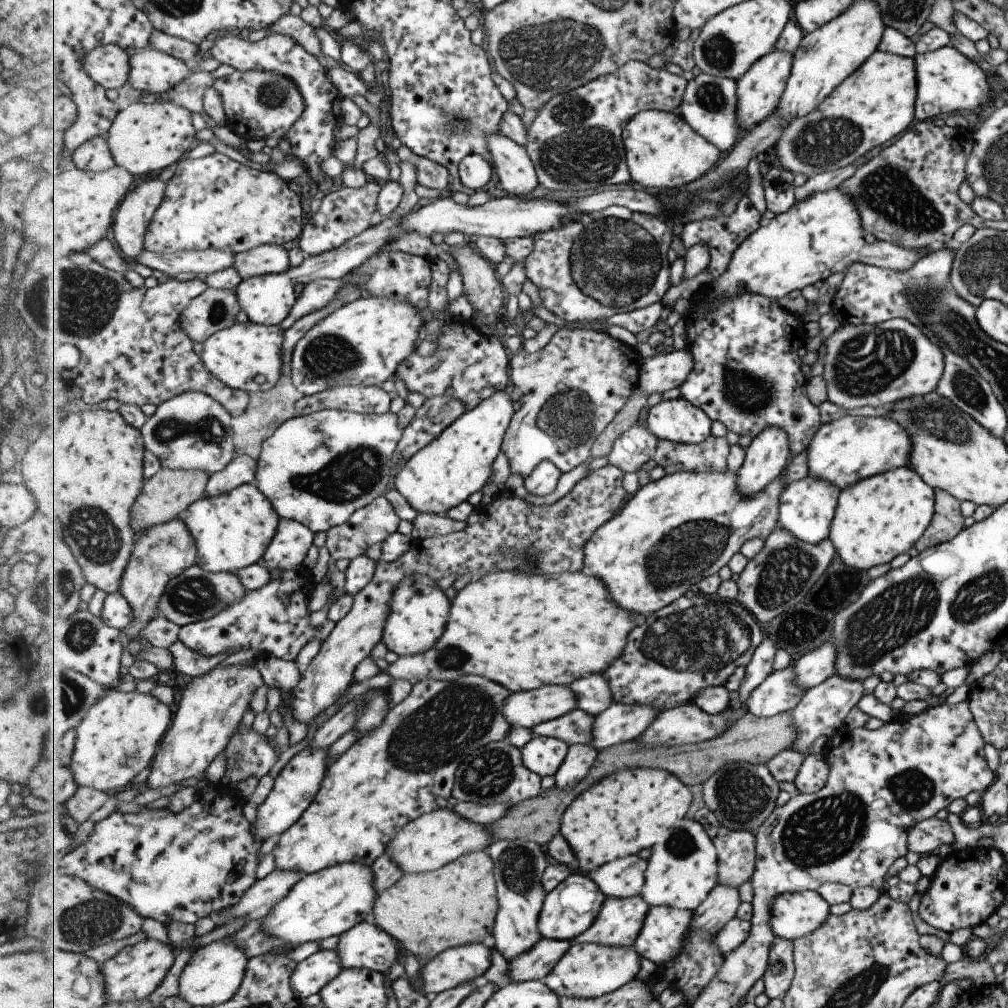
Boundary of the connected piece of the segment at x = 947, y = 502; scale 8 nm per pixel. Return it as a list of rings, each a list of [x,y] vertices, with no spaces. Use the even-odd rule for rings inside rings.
[[[934,489],[934,507],[931,522],[915,541],[917,552],[951,540],[964,526],[959,513],[959,503],[951,494]]]

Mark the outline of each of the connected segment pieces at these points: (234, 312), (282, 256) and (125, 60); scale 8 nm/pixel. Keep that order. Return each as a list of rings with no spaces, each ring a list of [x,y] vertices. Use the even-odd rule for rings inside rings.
[[[208,287],[183,311],[181,324],[195,342],[207,342],[219,331],[237,324],[242,306],[232,290]]]
[[[261,245],[236,255],[234,266],[242,280],[287,272],[289,252],[284,245]]]
[[[119,45],[97,47],[85,60],[86,71],[107,88],[121,88],[130,80],[131,57]]]

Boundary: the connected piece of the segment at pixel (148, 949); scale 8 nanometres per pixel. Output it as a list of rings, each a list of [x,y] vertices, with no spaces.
[[[145,939],[123,947],[113,958],[102,964],[110,1002],[136,1001],[150,997],[167,978],[177,952],[178,948],[171,942],[159,942],[155,939]]]

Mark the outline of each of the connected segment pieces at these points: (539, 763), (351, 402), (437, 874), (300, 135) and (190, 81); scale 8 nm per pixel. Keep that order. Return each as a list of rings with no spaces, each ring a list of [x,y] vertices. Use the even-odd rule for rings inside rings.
[[[533,736],[521,749],[525,766],[529,770],[541,776],[555,776],[567,758],[570,744],[555,737]]]
[[[345,385],[304,395],[296,404],[300,415],[325,409],[343,409],[363,414],[385,414],[391,410],[391,396],[377,385]]]
[[[488,850],[485,851],[475,851],[474,853],[469,853],[459,857],[457,861],[449,863],[442,869],[437,869],[431,872],[424,873],[409,873],[404,874],[392,887],[384,890],[378,896],[376,905],[374,906],[374,922],[379,925],[383,930],[392,934],[406,950],[410,951],[417,960],[433,960],[438,957],[442,952],[453,947],[460,947],[463,945],[473,944],[473,943],[483,943],[488,942],[493,934],[496,925],[496,918],[498,916],[498,910],[500,907],[500,898],[498,897],[498,884],[495,874],[494,858],[489,854]]]
[[[268,35],[256,42],[243,40],[238,36],[224,36],[221,37],[215,45],[209,50],[209,57],[215,58],[223,65],[234,66],[237,71],[271,71],[285,78],[291,79],[296,83],[301,91],[301,94],[306,103],[303,110],[302,117],[286,132],[286,139],[290,144],[291,154],[296,156],[303,162],[303,166],[307,168],[307,172],[312,175],[311,180],[325,180],[327,174],[321,170],[321,166],[333,156],[335,150],[335,129],[344,122],[342,113],[342,102],[344,101],[339,94],[338,86],[330,79],[329,70],[319,62],[319,58],[307,52],[302,44],[299,44],[294,38],[285,35]]]
[[[193,72],[189,75],[189,78],[186,78],[185,81],[171,89],[169,92],[159,96],[145,94],[143,100],[148,103],[155,102],[158,98],[171,100],[171,102],[176,103],[191,112],[198,112],[202,115],[205,114],[205,108],[203,108],[205,90],[213,86],[214,81],[211,72]]]

